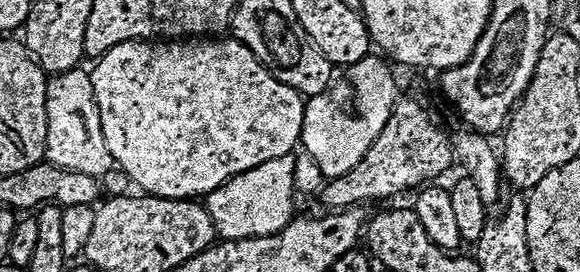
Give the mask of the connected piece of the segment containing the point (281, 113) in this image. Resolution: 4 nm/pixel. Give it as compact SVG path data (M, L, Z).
M200 36L195 40L141 40L123 42L110 48L102 57L95 59L90 70L98 112L101 116L102 134L115 165L125 170L129 179L136 182L141 191L155 194L157 198L190 198L207 196L214 188L224 185L235 174L246 172L266 160L292 154L297 149L302 128L305 99L294 88L282 84L256 59L254 52L231 36Z

